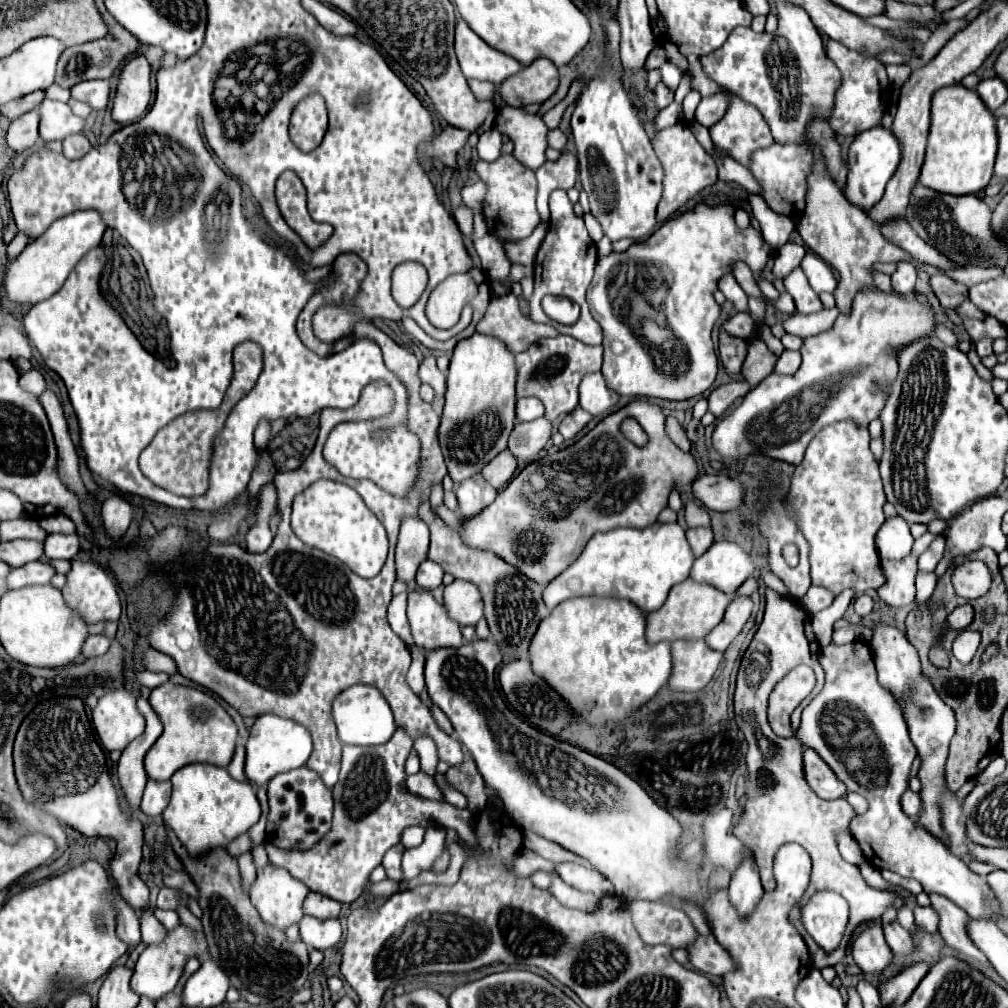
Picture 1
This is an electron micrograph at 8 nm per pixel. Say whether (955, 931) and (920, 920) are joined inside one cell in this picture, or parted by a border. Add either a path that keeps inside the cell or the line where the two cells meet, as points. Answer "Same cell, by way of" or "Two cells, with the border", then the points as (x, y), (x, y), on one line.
Two cells, with the border (930, 907), (937, 913), (937, 916), (939, 917), (938, 932)

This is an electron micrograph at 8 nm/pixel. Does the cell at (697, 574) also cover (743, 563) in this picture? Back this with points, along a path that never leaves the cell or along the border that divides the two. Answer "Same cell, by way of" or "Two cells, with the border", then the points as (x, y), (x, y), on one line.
Same cell, by way of (720, 569)

